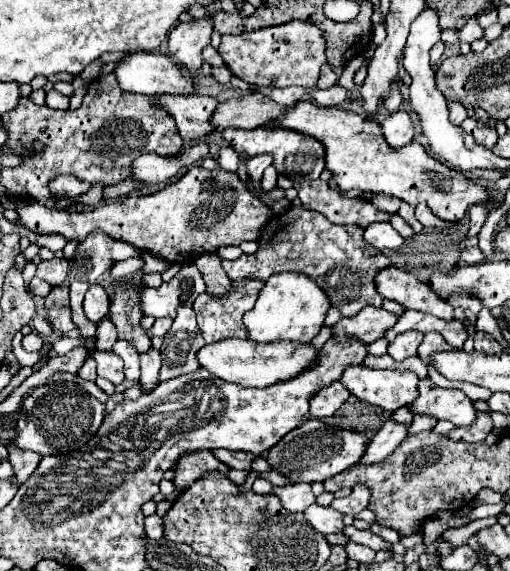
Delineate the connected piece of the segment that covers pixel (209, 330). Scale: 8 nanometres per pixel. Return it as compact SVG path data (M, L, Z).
M245 279L245 283L235 283L233 287L235 289L233 295L229 295L229 299L213 299L211 295L201 293L193 303L199 331L207 343L221 341L227 337L247 339L243 313L255 305L257 293L263 287L263 283Z

